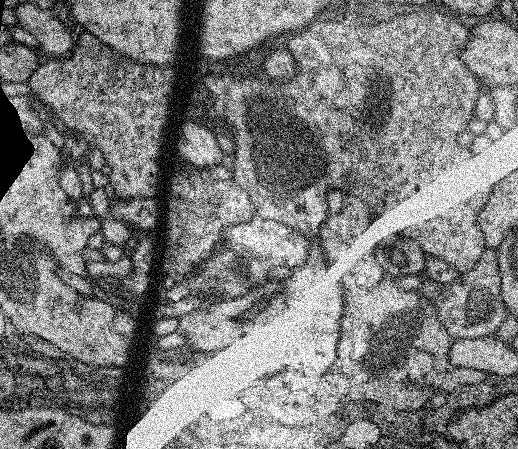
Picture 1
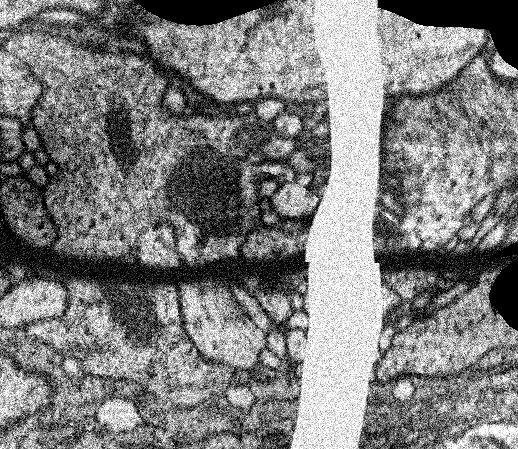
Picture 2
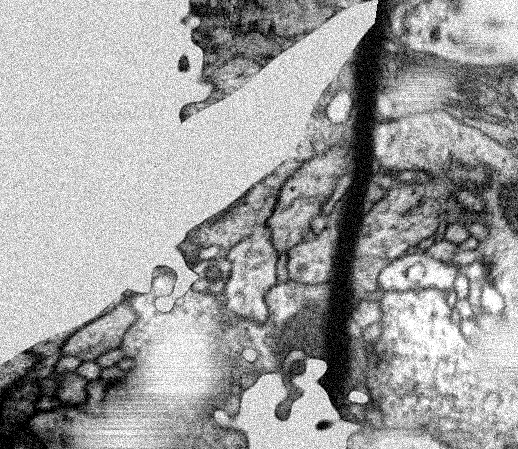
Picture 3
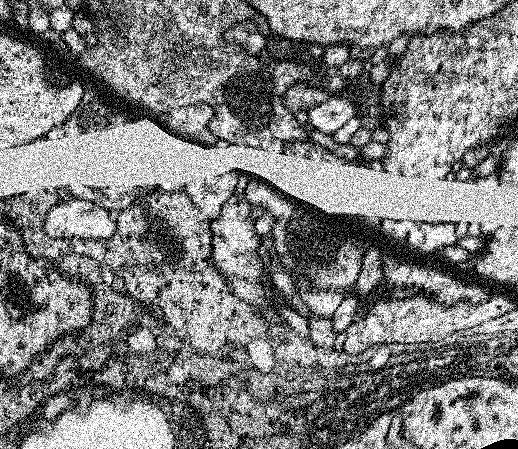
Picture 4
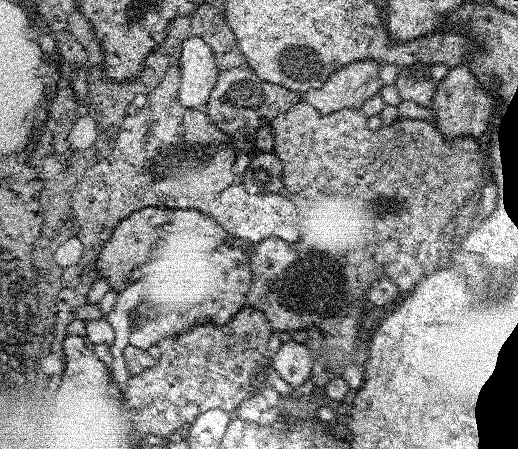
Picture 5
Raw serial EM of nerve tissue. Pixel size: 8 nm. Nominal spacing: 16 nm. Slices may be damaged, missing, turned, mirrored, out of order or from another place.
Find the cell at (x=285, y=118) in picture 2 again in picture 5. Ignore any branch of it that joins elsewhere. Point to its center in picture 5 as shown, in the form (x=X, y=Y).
(x=336, y=389)

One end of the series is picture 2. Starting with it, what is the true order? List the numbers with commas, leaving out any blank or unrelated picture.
2, 1, 5, 3, 4

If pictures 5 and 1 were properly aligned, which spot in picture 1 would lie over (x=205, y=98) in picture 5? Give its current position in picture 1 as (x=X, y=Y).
(x=463, y=341)

